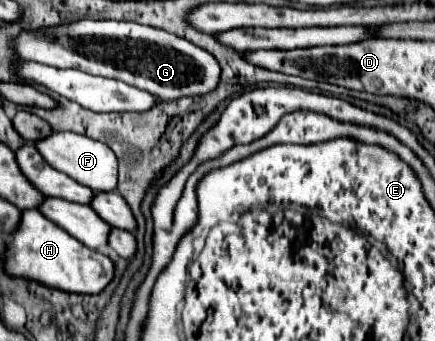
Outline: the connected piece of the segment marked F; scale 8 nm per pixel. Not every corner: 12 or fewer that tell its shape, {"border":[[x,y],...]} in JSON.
{"border":[[71,131],[33,141],[43,159],[95,193],[117,187],[117,157]]}

